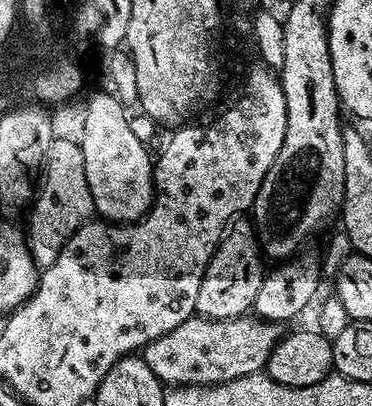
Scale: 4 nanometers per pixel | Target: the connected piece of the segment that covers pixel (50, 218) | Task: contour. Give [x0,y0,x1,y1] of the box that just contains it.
[28,140,94,267]

